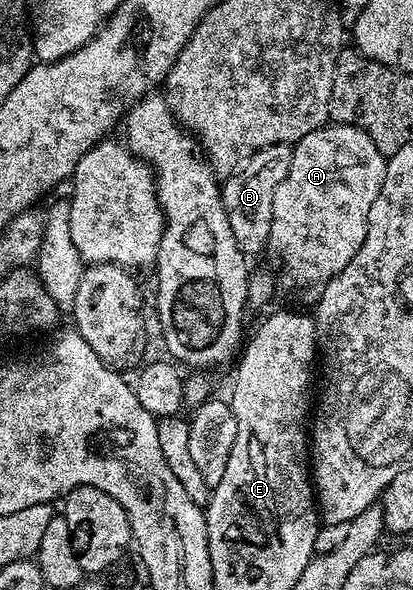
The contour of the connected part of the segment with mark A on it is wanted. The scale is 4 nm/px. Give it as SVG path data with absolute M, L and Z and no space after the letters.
M325 124L302 136L302 140L292 146L290 172L286 172L286 180L278 184L278 192L274 192L274 212L267 244L273 256L280 258L278 290L292 301L289 303L311 307L320 299L330 280L354 260L354 252L358 252L362 240L366 240L370 204L374 204L378 192L382 192L387 167L386 155L357 126Z

